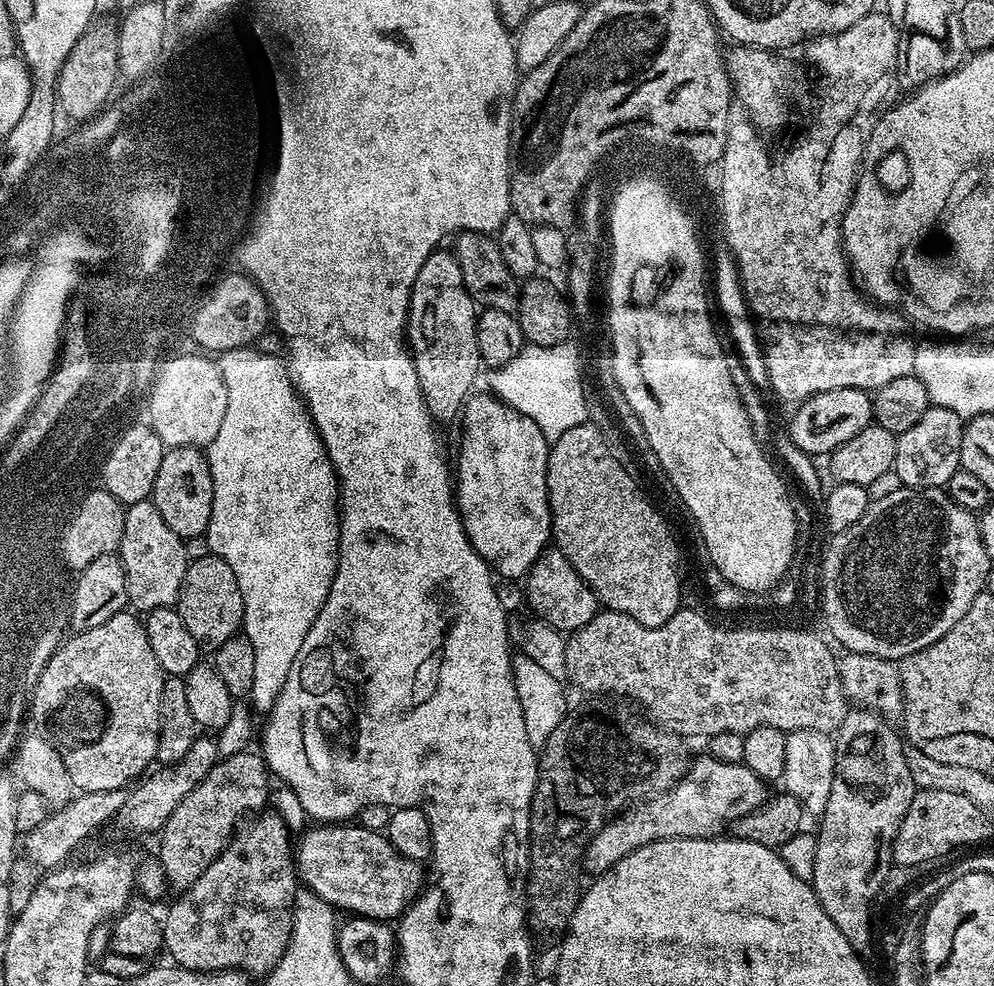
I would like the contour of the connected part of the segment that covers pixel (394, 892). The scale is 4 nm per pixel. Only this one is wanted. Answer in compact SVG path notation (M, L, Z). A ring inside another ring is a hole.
M337 822L327 826L312 826L308 833L301 838L300 844L294 848L294 863L303 887L309 888L318 898L322 898L337 910L345 908L348 914L368 916L371 920L392 922L396 915L411 902L421 895L425 887L424 872L421 861L411 860L394 850L388 841L387 835L380 832L371 832L359 826L345 826Z

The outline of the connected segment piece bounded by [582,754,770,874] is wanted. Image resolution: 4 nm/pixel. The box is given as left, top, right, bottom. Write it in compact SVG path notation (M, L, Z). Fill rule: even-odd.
M701 754L689 763L688 773L670 791L625 808L597 830L584 850L583 871L591 874L608 872L619 860L626 858L626 854L656 840L719 837L737 820L763 807L770 796L768 788L769 785L744 763L718 762L712 756Z

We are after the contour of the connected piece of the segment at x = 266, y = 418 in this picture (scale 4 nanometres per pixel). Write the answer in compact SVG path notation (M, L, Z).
M255 347L235 348L229 352L221 352L218 363L222 370L222 378L226 382L226 415L222 417L222 426L218 429L218 438L207 445L206 455L210 466L210 478L214 486L214 502L210 510L210 522L208 523L208 544L212 548L213 556L221 556L234 570L234 578L238 578L238 590L242 590L242 602L244 603L243 635L250 638L250 646L254 646L254 686L248 695L249 703L255 711L267 713L271 711L286 678L290 674L290 666L298 658L298 650L302 650L302 642L306 642L306 634L310 634L310 626L318 618L322 606L328 597L330 586L336 577L336 567L340 561L340 486L336 478L336 472L328 457L324 444L320 441L318 430L312 421L312 415L300 398L299 392L292 384L292 378L288 374L287 363L268 352L255 352Z

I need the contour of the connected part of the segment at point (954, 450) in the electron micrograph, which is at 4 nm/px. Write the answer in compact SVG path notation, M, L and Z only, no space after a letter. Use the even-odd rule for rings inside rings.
M929 407L910 430L899 433L896 437L896 463L895 472L901 478L903 487L917 490L940 490L951 480L951 476L960 468L960 447L962 446L962 434L965 421L954 410Z

